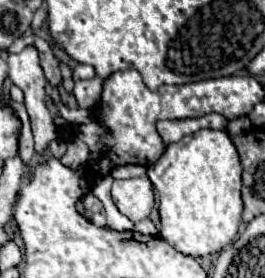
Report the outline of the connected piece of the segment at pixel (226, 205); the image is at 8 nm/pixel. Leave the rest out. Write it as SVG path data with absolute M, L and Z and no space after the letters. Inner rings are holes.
M203 129L191 135L185 135L179 143L167 145L163 157L159 163L147 169L149 179L153 181L155 191L159 193L159 215L161 215L161 229L159 235L179 253L189 257L205 257L219 253L229 243L233 243L241 213L243 213L243 201L241 201L241 163L235 145L231 143L229 135L225 131L213 131Z

